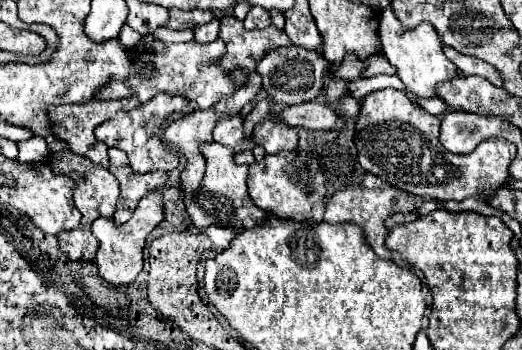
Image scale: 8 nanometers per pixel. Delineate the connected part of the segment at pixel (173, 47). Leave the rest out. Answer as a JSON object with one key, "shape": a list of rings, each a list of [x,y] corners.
{"shape":[[[152,34],[142,36],[142,40],[138,42],[138,46],[128,50],[128,58],[132,60],[132,64],[136,64],[136,68],[140,66],[148,66],[152,64],[152,72],[144,74],[144,76],[128,76],[128,80],[110,80],[108,84],[104,84],[104,88],[100,88],[100,96],[96,96],[96,100],[112,100],[112,98],[128,98],[132,94],[138,94],[140,102],[146,104],[148,100],[152,100],[156,94],[160,92],[168,92],[174,96],[184,96],[186,100],[196,102],[200,108],[210,108],[214,106],[220,98],[230,96],[234,92],[236,86],[246,82],[246,74],[244,72],[234,72],[234,76],[226,76],[222,72],[222,68],[216,64],[216,60],[224,54],[224,44],[222,40],[214,40],[208,44],[200,44],[200,42],[182,42],[182,44],[164,44],[160,40],[156,40]]]}

